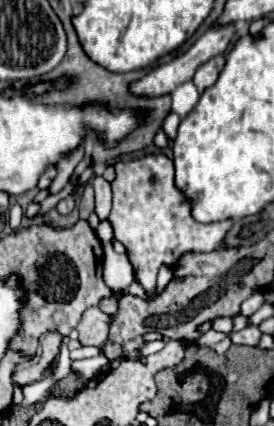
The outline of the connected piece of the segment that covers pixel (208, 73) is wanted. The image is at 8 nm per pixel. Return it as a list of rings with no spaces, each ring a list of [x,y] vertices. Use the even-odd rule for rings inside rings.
[[[220,54],[220,56],[216,56],[216,58],[204,62],[204,64],[196,70],[196,74],[194,74],[194,84],[196,84],[198,92],[204,92],[206,88],[210,88],[210,86],[216,84],[216,80],[218,80],[218,76],[220,76],[224,64],[226,64],[226,56]]]

